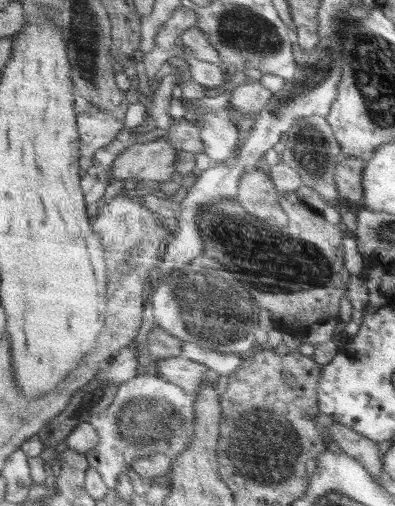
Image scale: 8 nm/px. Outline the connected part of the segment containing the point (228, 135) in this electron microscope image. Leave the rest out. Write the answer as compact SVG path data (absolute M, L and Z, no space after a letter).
M202 113L202 120L198 121L198 126L203 153L210 156L213 164L225 163L239 153L238 127L222 113Z

